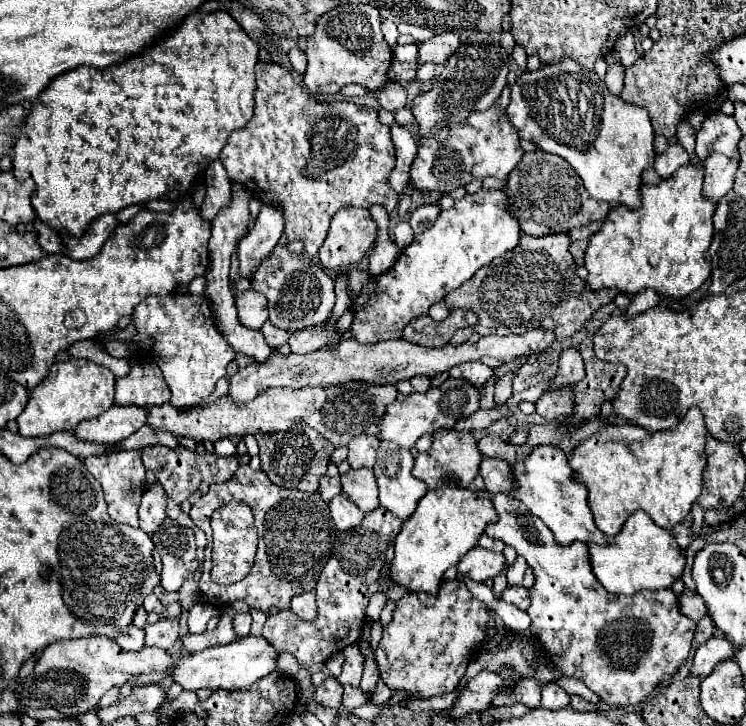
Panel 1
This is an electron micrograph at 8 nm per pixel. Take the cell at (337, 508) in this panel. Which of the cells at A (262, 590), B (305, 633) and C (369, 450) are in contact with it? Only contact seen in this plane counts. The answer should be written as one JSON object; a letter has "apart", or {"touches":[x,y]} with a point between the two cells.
{"A":{"touches":[331,517]},"B":{"touches":[354,527]},"C":"apart"}

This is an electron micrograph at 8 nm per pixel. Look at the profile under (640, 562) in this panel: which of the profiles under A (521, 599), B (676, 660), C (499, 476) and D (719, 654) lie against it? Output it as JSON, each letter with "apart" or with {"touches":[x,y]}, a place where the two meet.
{"A":"apart","B":{"touches":[595,575]},"C":"apart","D":"apart"}

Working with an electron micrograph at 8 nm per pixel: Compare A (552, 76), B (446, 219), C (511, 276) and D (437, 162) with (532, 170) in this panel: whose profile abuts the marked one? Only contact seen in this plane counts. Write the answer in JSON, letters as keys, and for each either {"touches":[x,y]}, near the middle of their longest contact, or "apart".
{"A":{"touches":[569,164]},"B":{"touches":[513,210]},"C":{"touches":[543,235]},"D":{"touches":[516,165]}}

